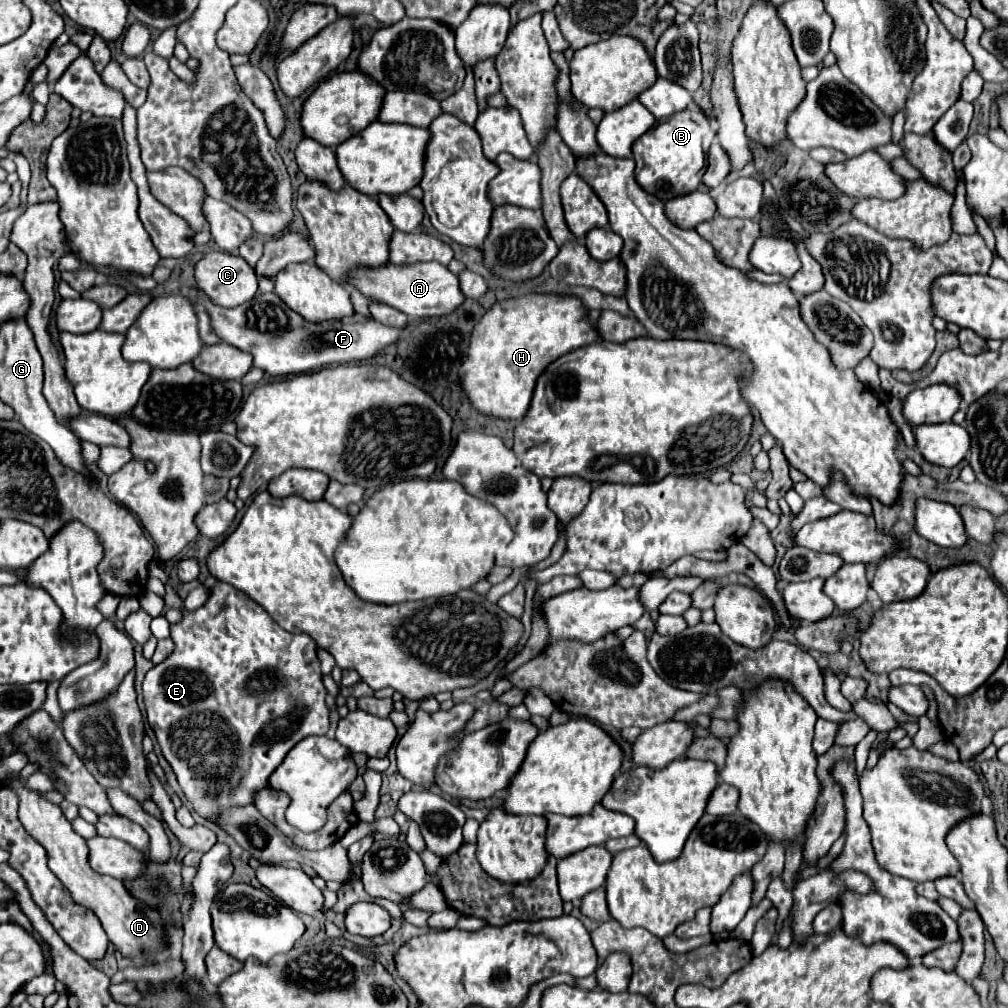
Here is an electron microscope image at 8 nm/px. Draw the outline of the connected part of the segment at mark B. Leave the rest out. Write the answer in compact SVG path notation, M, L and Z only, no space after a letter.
M685 109L685 111L679 111L679 113L663 119L663 121L657 121L655 127L651 127L651 131L641 135L633 145L633 157L637 163L637 167L635 167L637 183L647 193L659 197L661 201L669 201L673 197L693 193L695 189L701 187L701 169L705 167L705 147L711 137L715 137L715 131L713 131L709 119L701 111Z

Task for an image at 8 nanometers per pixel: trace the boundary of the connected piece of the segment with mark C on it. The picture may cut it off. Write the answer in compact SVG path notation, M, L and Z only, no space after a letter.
M211 251L195 265L195 281L197 281L197 287L215 305L221 305L221 307L243 305L245 301L253 299L253 295L258 290L258 276L255 275L255 269L243 257L223 253L223 251Z

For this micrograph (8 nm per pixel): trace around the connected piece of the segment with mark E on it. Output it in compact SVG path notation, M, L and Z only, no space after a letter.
M215 583L213 589L209 591L209 599L199 609L187 611L183 607L181 613L183 613L183 619L179 623L171 625L171 639L175 643L175 649L163 663L159 663L159 665L155 665L147 671L145 681L143 681L143 701L145 701L149 725L155 731L155 737L161 745L163 757L173 767L173 771L177 775L177 781L179 781L185 797L193 805L193 809L201 817L207 819L207 817L213 817L217 811L221 811L221 807L251 805L251 795L255 791L259 791L259 787L267 787L267 779L269 779L271 771L275 771L275 767L279 767L279 763L285 759L287 751L293 745L297 745L303 737L325 735L327 733L327 729L329 729L329 709L325 705L327 689L323 685L323 675L319 671L315 641L309 635L289 633L283 627L279 627L263 611L263 607L259 607L253 599L247 599L247 595L243 595L241 591L235 591L235 587L231 587L227 583Z

